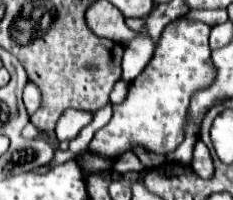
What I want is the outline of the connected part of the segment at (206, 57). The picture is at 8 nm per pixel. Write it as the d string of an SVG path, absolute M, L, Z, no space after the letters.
M175 19L163 29L155 55L143 69L145 77L137 77L129 83L125 101L113 105L111 121L99 129L89 143L89 151L93 155L117 159L135 147L161 155L177 149L177 145L183 141L189 99L193 93L197 93L197 89L207 89L213 85L213 73L217 73L211 61L209 31L209 25L189 19Z

